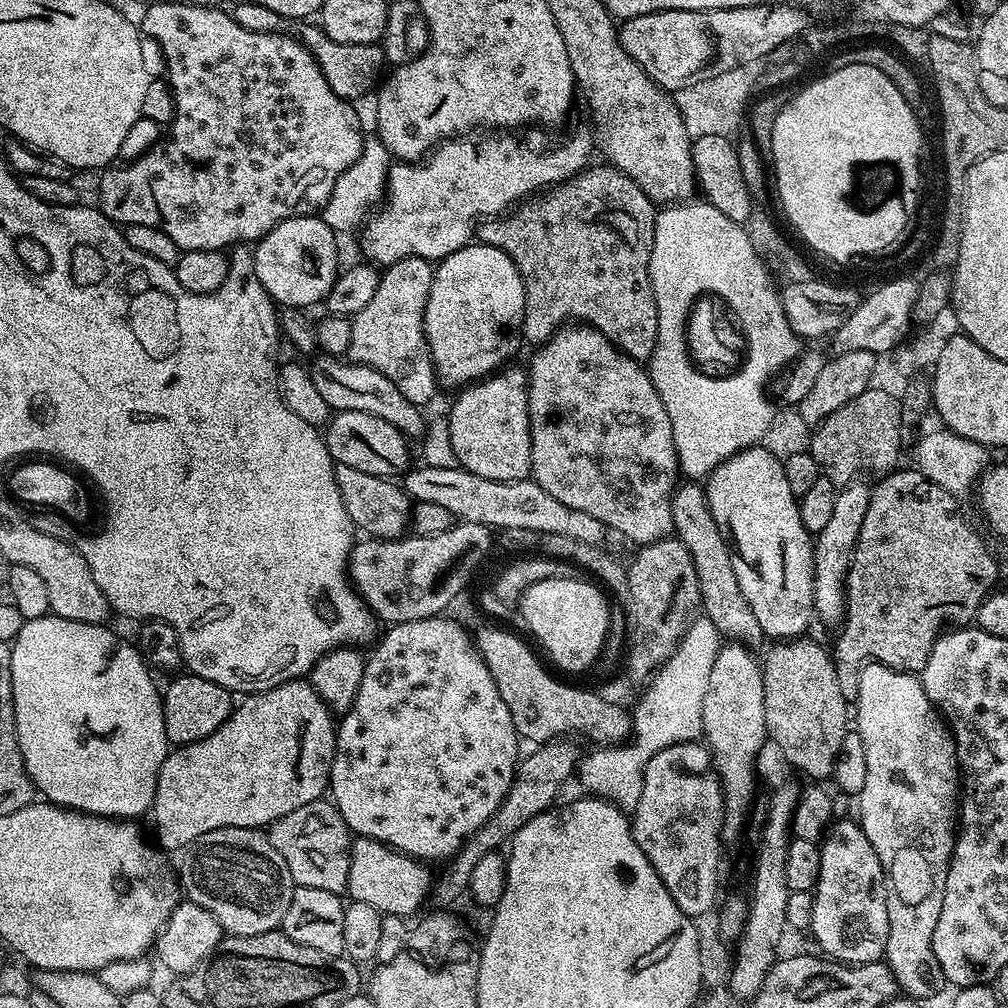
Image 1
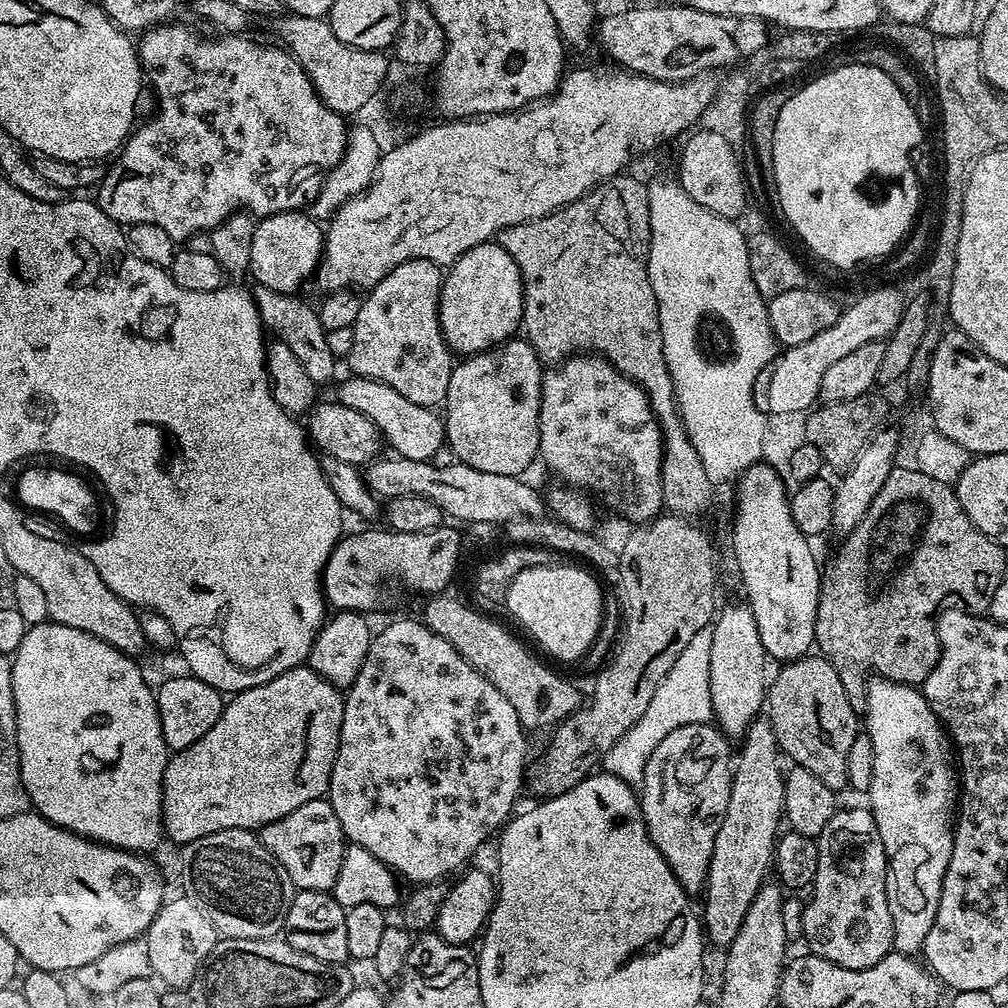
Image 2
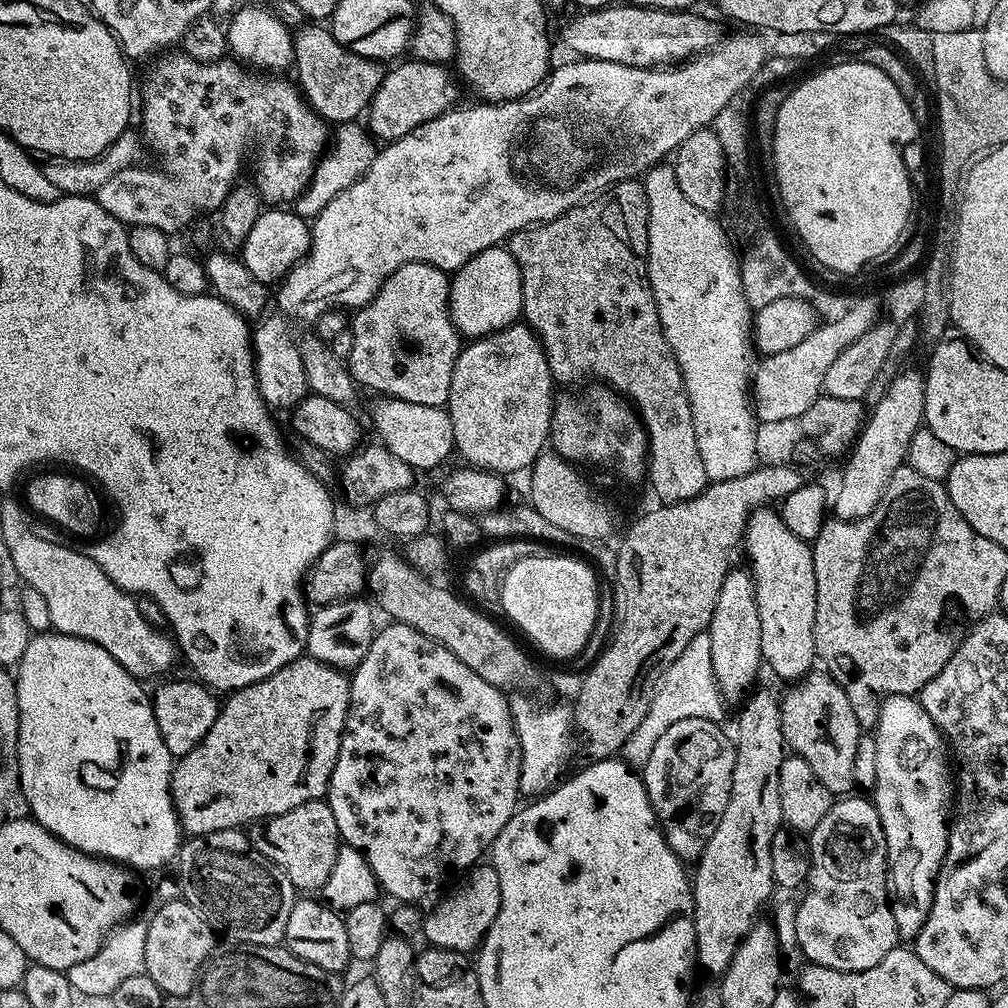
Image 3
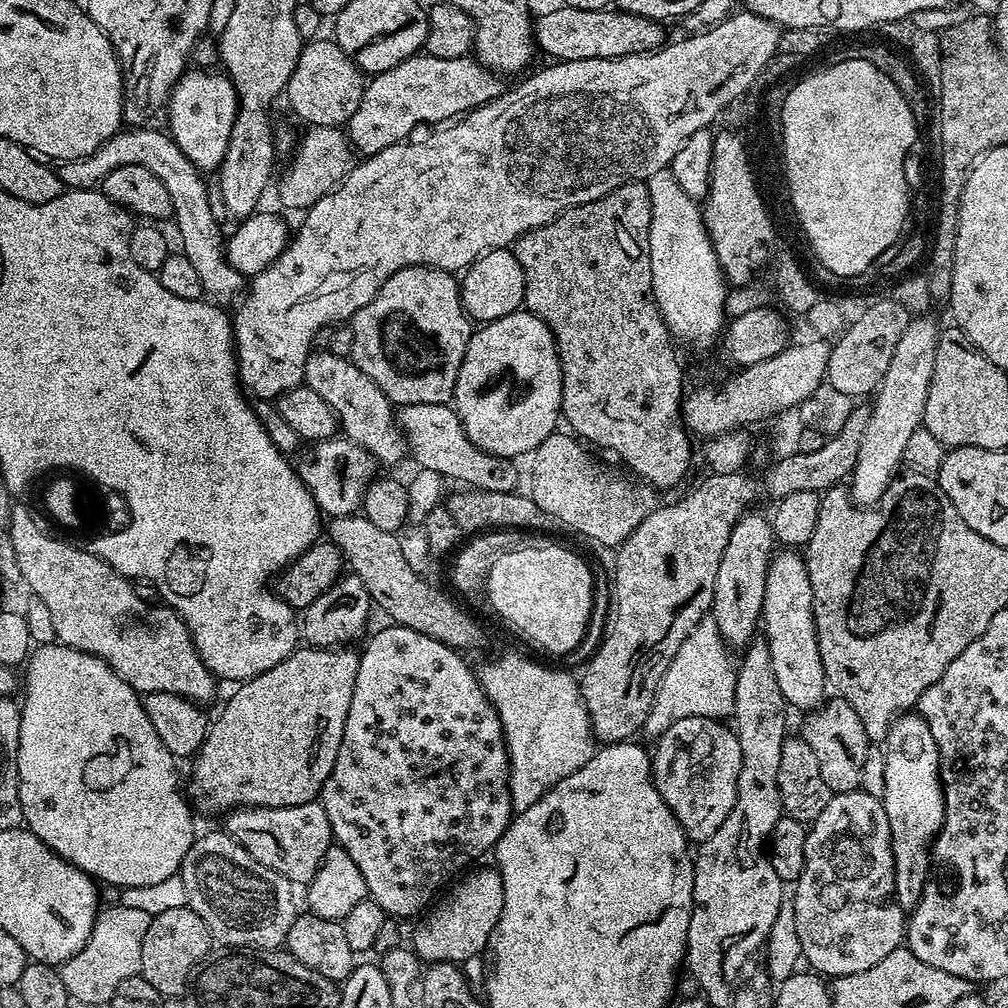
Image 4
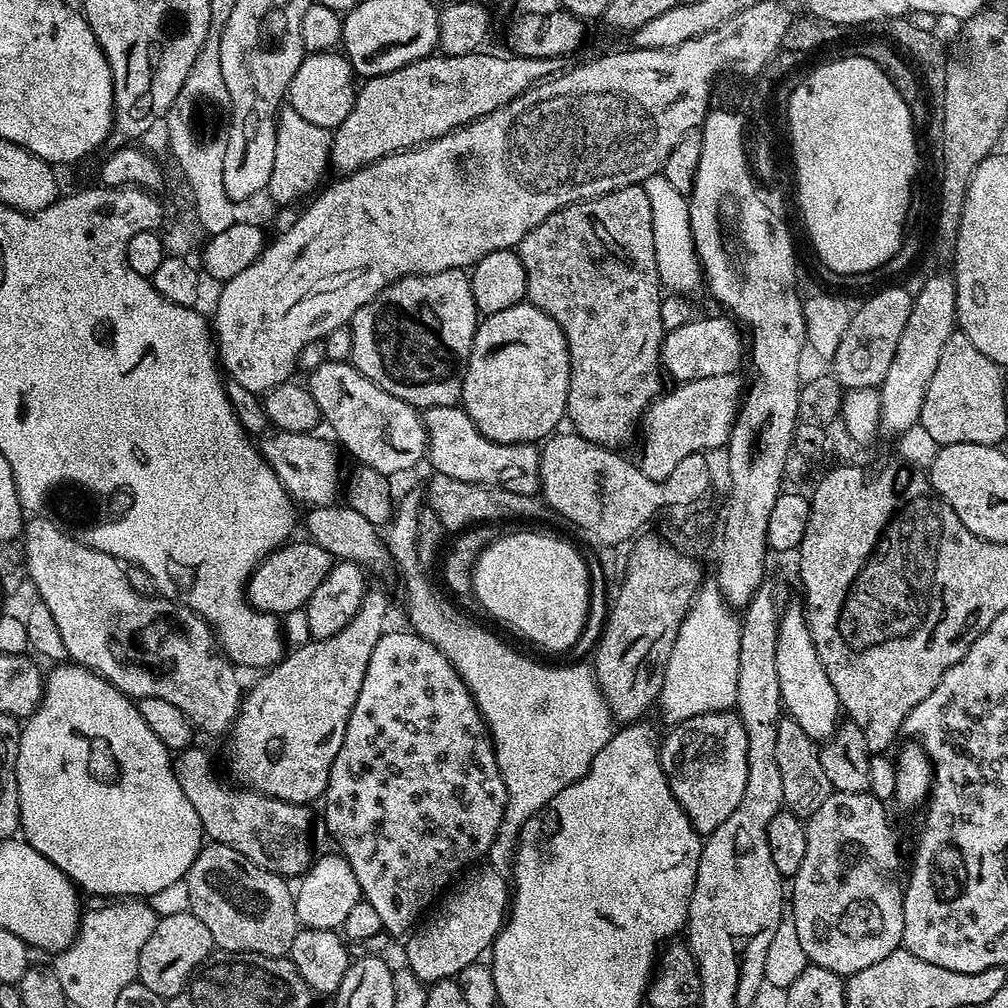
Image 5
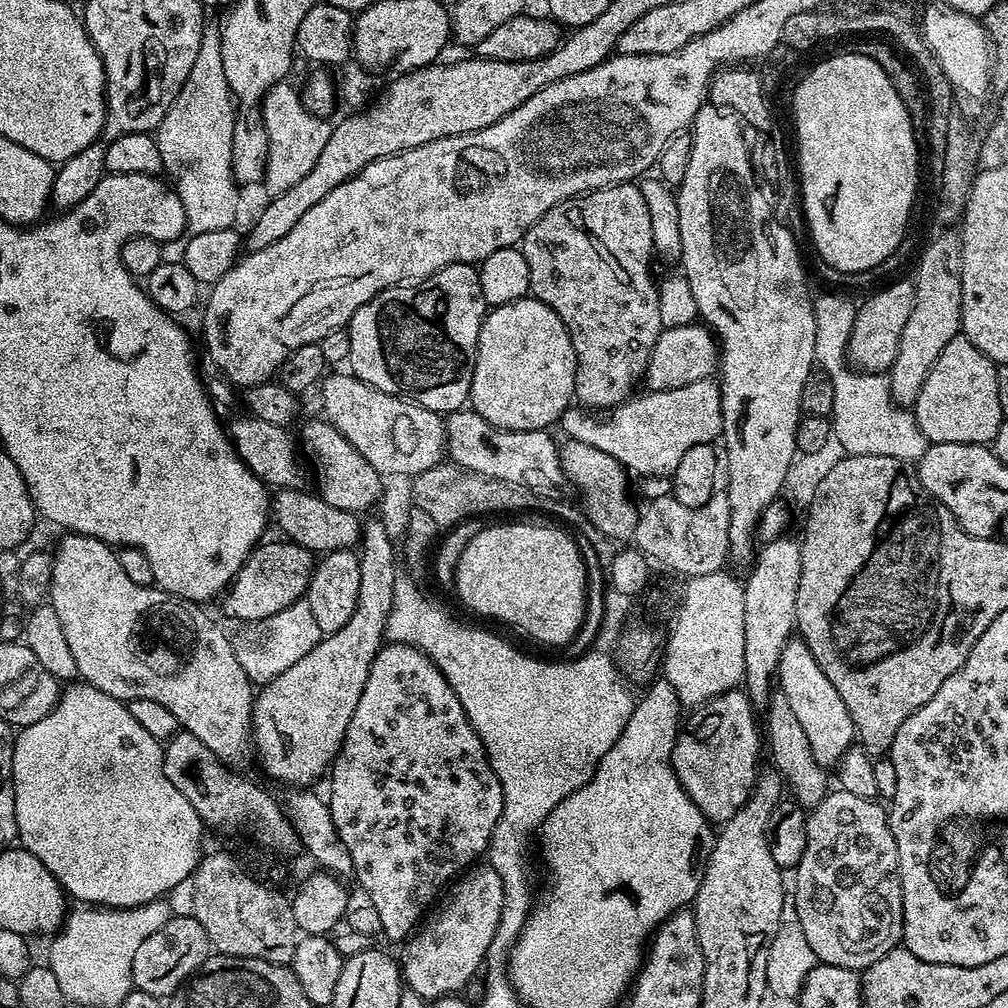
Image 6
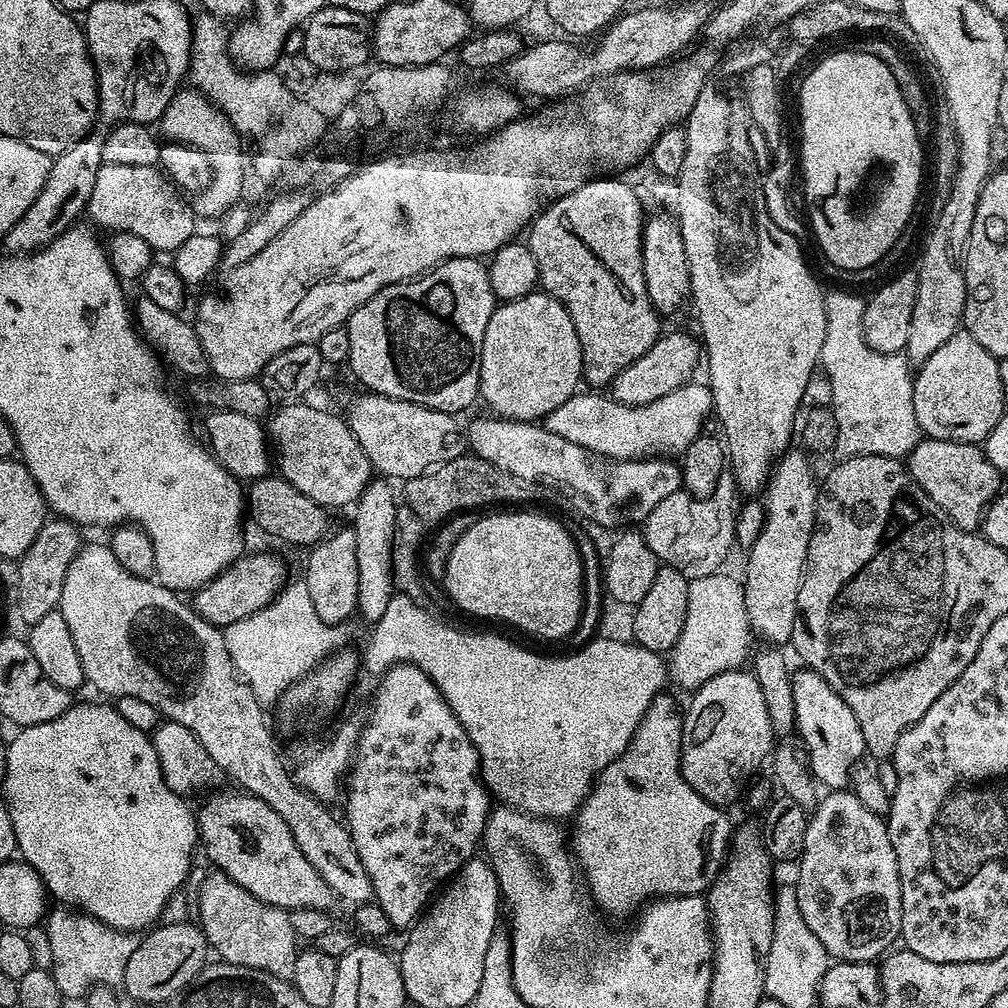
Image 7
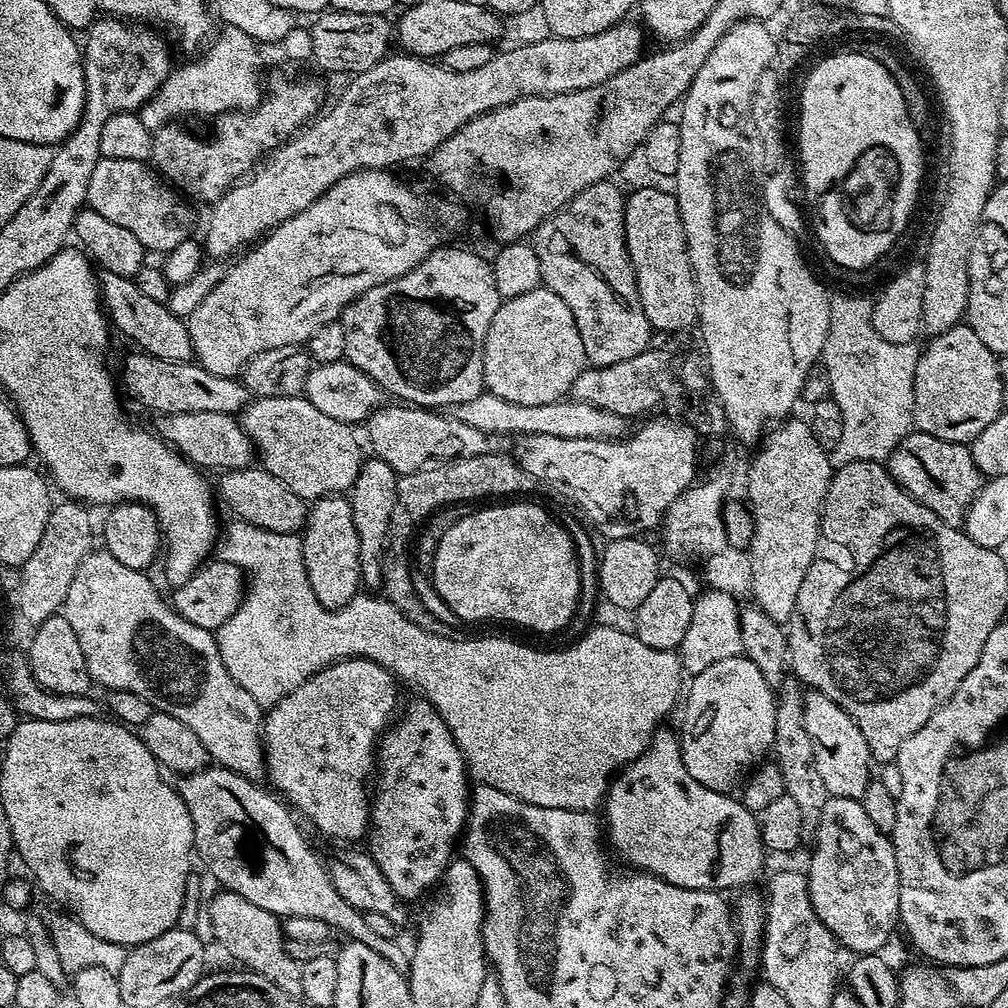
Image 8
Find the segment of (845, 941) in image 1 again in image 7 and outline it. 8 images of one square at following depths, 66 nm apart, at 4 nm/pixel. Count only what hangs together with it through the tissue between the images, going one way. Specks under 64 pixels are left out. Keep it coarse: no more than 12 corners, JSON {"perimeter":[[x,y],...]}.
{"perimeter":[[851,790],[808,817],[798,910],[833,961],[900,936],[885,817]]}

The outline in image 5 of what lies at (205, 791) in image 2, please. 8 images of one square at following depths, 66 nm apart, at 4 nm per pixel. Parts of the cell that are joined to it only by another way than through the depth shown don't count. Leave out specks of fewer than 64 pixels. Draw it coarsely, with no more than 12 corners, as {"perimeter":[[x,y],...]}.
{"perimeter":[[388,596],[243,693],[237,785],[323,797]]}

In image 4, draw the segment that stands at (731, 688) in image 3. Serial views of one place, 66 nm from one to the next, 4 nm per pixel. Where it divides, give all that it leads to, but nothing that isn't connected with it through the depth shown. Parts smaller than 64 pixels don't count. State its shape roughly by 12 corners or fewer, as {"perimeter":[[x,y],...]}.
{"perimeter":[[741,516],[718,562],[710,618],[732,650],[764,615],[769,517]]}

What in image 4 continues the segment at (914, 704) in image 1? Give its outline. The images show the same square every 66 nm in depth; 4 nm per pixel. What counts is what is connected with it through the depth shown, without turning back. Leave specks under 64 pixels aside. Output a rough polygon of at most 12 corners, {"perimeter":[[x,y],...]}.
{"perimeter":[[905,714],[883,740],[894,899],[911,910],[944,825],[930,726]]}

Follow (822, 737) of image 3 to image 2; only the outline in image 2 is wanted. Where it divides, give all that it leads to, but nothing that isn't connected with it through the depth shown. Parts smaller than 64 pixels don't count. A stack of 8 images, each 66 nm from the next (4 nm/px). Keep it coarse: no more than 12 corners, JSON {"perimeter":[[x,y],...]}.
{"perimeter":[[789,660],[766,688],[777,749],[847,789],[858,734],[838,670]]}

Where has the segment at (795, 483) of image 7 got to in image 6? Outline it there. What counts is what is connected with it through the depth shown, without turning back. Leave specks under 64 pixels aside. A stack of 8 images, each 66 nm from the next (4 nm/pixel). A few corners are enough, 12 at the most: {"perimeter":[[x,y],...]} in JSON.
{"perimeter":[[800,541],[755,553],[743,581],[743,691],[767,705],[793,639]]}

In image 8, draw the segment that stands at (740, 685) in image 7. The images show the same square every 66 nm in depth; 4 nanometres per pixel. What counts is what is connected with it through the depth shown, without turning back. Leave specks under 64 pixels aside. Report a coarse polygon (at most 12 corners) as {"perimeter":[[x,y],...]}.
{"perimeter":[[743,654],[695,673],[678,732],[731,793],[772,752],[776,693]]}

